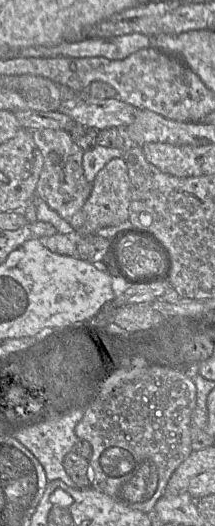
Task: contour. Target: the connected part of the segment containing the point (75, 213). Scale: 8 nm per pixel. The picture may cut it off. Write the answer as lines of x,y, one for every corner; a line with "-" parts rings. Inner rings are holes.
36,129
30,131
43,157
43,167
35,190
36,197
56,211
77,233
83,225
83,207
92,190
92,183
88,182
84,176
82,166
84,150
74,143
65,130

